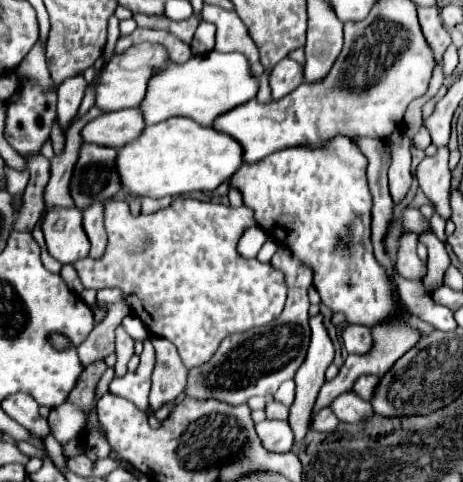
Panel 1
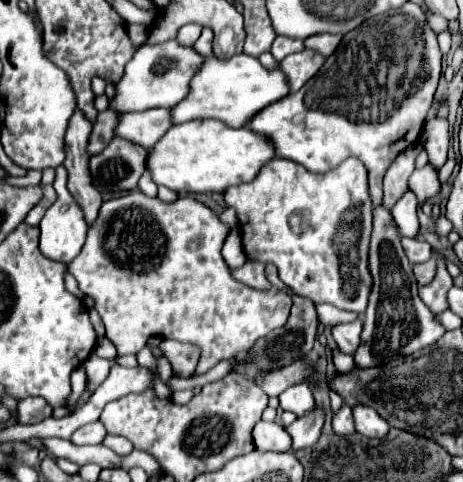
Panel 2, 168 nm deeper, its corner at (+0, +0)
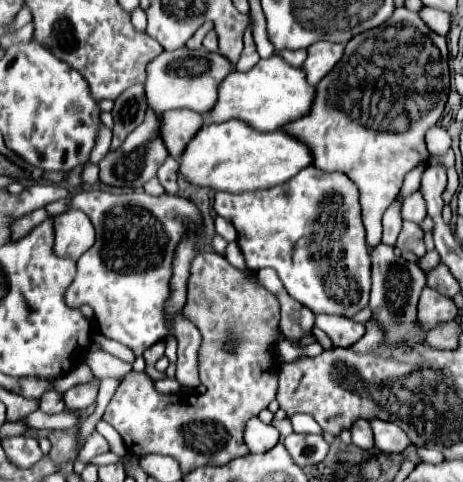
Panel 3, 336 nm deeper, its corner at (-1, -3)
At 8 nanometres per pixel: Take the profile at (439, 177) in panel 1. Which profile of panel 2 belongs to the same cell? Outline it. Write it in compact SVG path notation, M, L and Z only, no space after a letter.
M426 164L422 170L414 170L410 176L410 190L416 194L418 204L424 204L428 198L440 192L438 172L430 164Z

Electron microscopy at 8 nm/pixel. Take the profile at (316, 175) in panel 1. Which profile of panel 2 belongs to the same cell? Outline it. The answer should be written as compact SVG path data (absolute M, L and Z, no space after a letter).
M276 158L262 168L256 180L230 186L224 192L224 200L228 208L236 210L242 232L242 250L248 260L274 264L278 268L280 280L292 292L310 298L314 304L328 302L340 310L364 314L364 306L368 304L368 290L372 288L372 278L368 278L372 200L368 194L366 170L360 160L348 158L330 172L314 174L292 160Z

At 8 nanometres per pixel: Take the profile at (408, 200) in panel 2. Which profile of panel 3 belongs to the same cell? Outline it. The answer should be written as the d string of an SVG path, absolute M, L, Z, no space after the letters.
M403 221L403 229L397 239L397 247L401 251L411 251L419 257L425 255L425 245L423 245L423 231L417 223L413 221Z

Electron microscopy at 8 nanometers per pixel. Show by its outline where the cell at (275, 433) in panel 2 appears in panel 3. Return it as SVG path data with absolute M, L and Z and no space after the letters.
M253 417L245 425L245 443L251 453L265 453L279 443L279 431Z

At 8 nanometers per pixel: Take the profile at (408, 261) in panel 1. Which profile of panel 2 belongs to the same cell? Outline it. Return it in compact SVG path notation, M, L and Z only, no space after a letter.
M430 258L424 264L414 264L414 274L416 274L416 280L420 282L420 286L432 282L436 276L436 260Z

